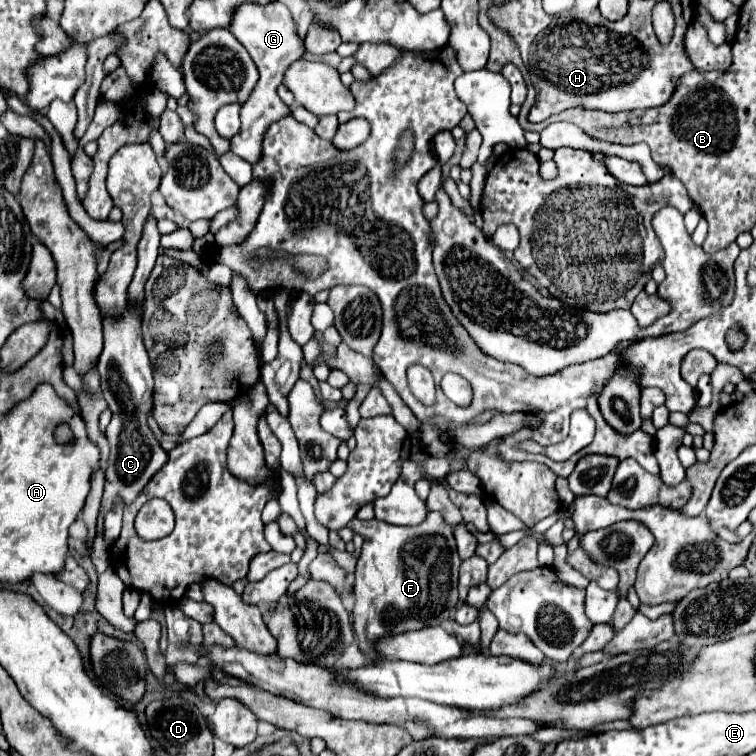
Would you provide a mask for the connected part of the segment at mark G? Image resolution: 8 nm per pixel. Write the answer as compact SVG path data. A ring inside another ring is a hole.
M270 1L270 3L264 3L264 5L242 3L240 7L234 9L228 31L246 47L246 51L250 53L252 61L256 63L256 67L260 71L260 79L254 87L254 93L242 105L242 111L240 111L242 131L230 141L230 151L234 155L238 155L240 159L248 161L250 165L254 165L254 163L260 161L264 131L268 131L268 127L274 121L278 121L278 119L282 119L290 113L288 105L276 95L276 87L282 83L284 71L288 71L288 67L302 57L304 45L296 35L294 21L292 21L292 15L290 15L288 7L280 1Z

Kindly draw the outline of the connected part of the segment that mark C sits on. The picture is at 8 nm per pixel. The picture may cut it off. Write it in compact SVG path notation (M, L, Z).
M126 311L124 319L104 321L104 349L98 359L98 373L104 399L112 411L112 421L106 427L106 435L110 441L110 459L102 497L102 513L98 517L98 539L92 549L108 549L102 537L102 517L112 507L112 501L116 497L122 497L124 503L132 503L150 481L150 477L168 461L168 453L160 447L148 427L148 417L152 415L154 379L148 353L142 343L138 315Z

